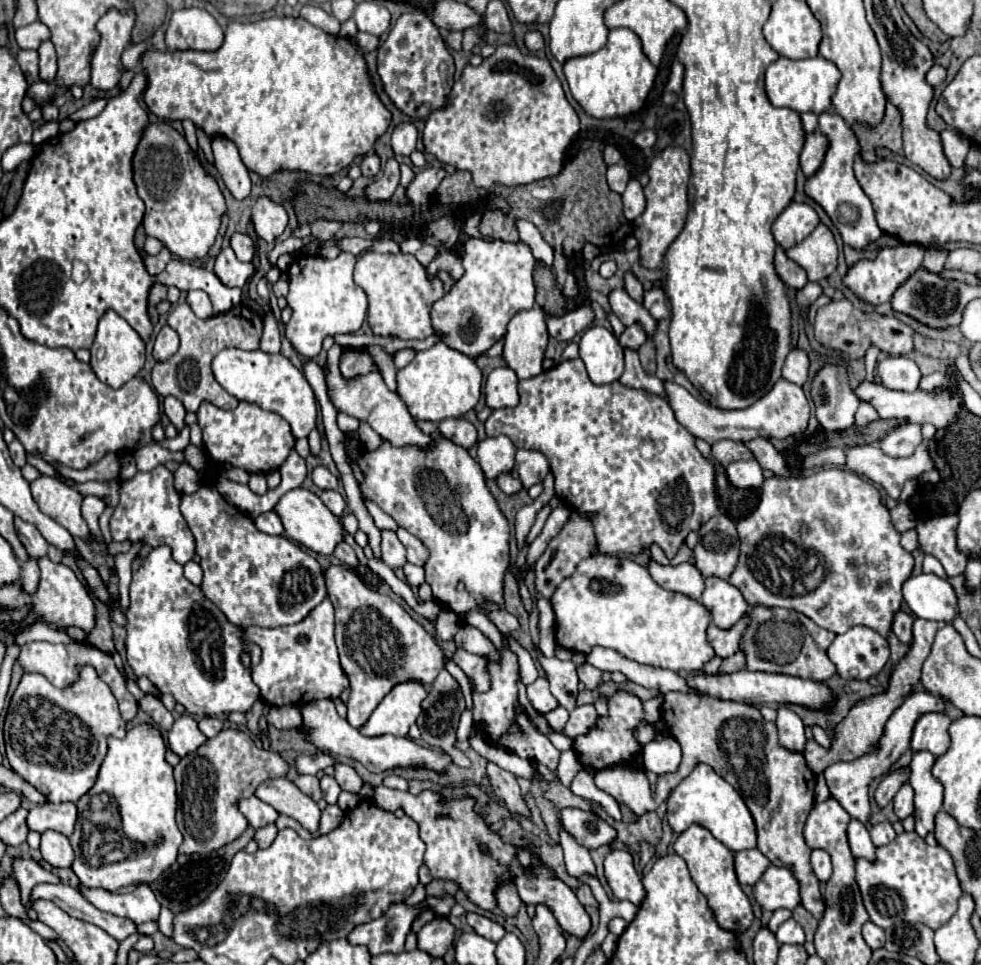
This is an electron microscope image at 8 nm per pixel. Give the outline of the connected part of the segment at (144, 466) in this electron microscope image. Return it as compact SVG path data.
M151 442L145 448L139 448L135 452L135 462L137 462L139 472L149 472L155 466L165 464L167 460L173 460L173 462L181 464L181 462L185 462L185 456L183 456L183 452L171 452L171 450L159 446L155 442Z

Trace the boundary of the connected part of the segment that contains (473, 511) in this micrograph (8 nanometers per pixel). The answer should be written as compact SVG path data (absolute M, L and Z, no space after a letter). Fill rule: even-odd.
M441 434L433 438L431 448L397 448L383 440L375 450L361 450L357 464L363 474L363 482L359 484L361 494L387 512L401 528L423 540L423 544L429 548L431 558L425 564L425 580L431 584L433 596L439 602L449 604L451 610L461 614L461 618L469 610L479 610L485 614L481 608L483 602L495 602L503 606L503 578L509 568L509 524L489 492L479 464L465 448L453 444ZM459 582L465 584L463 592L457 592Z

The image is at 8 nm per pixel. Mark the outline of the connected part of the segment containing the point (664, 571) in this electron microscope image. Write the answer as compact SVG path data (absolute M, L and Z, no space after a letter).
M651 562L649 574L661 588L685 594L693 600L699 600L705 590L705 578L701 576L701 572L697 572L691 562L679 566L661 566L657 562Z

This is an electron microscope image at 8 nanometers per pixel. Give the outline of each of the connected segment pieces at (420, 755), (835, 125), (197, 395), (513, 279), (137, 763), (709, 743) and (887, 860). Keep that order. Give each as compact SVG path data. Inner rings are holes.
M317 700L313 704L307 704L303 708L303 728L307 730L307 740L313 742L319 750L331 752L335 756L353 758L375 774L395 770L395 768L427 768L427 770L445 774L447 766L451 764L449 754L433 750L433 748L423 748L407 738L397 738L397 736L367 738L367 736L361 736L357 728L353 728L347 720L339 718L335 704L331 700Z
M823 112L819 116L819 130L829 138L829 152L825 156L821 170L813 178L807 180L805 192L817 204L823 206L823 210L829 214L829 218L841 232L843 242L855 250L863 250L867 244L877 240L883 232L877 226L869 196L861 190L857 178L853 176L853 156L859 154L859 144L855 140L851 128L847 126L847 122L835 112Z
M179 304L177 308L173 308L169 312L169 326L179 334L181 346L169 360L157 362L153 366L153 372L151 372L153 388L161 396L175 396L177 400L181 400L187 412L197 412L197 408L203 400L209 400L211 404L215 404L217 408L223 408L223 410L235 410L239 400L235 396L231 396L229 392L225 392L217 384L217 380L213 380L209 364L211 364L213 356L227 346L241 348L241 350L257 350L261 332L263 332L263 320L255 312L251 312L249 308L243 308L243 306L237 306L225 314L211 316L209 320L201 320L193 314L189 304Z
M467 238L455 256L461 260L465 274L453 282L451 290L445 292L431 306L431 326L435 334L449 348L477 360L507 332L509 320L521 308L535 306L535 284L533 266L535 258L525 242L503 242Z
M151 724L135 726L127 732L123 740L109 738L109 752L101 764L99 778L95 786L79 800L79 820L75 832L69 836L71 846L75 850L75 860L71 870L87 888L105 888L117 890L131 884L151 884L155 882L163 870L167 870L177 860L177 850L183 842L183 836L175 824L175 808L177 808L177 794L175 794L175 780L173 768L165 762L165 744L157 728ZM107 794L115 804L121 818L119 832L131 840L131 854L113 864L99 864L91 866L89 856L89 842L85 842L83 822L91 820L91 798Z
M667 692L661 704L661 718L679 742L683 758L675 772L659 774L655 802L665 802L669 792L697 764L709 764L741 794L747 804L757 826L757 848L769 858L771 864L791 868L799 882L801 904L819 920L825 904L821 900L819 880L813 876L813 868L809 864L811 848L801 836L803 824L815 804L815 774L807 766L803 754L781 748L777 742L775 724L765 722L761 712L749 704L713 696L685 696L681 692Z
M903 832L887 846L877 848L873 862L855 858L855 880L865 910L879 928L893 926L893 918L899 916L903 922L921 922L937 930L953 916L957 898L963 894L949 852L943 846L929 846L915 832Z

